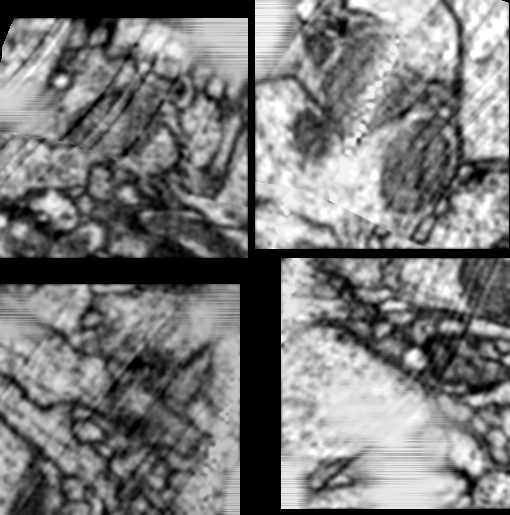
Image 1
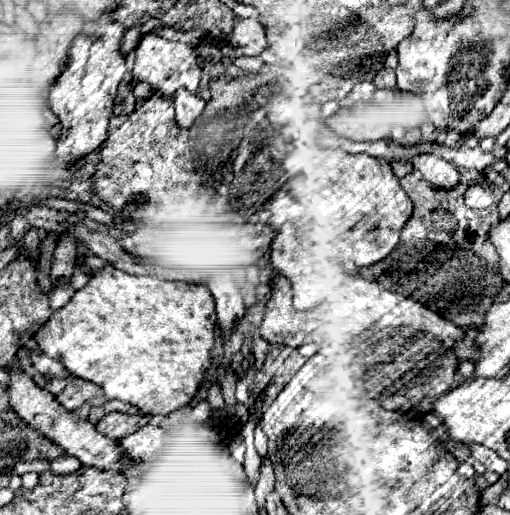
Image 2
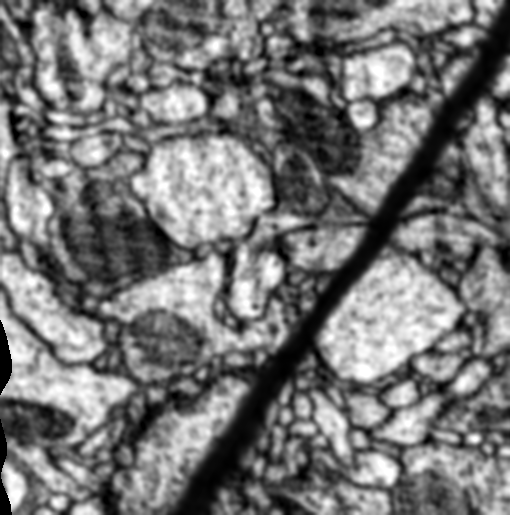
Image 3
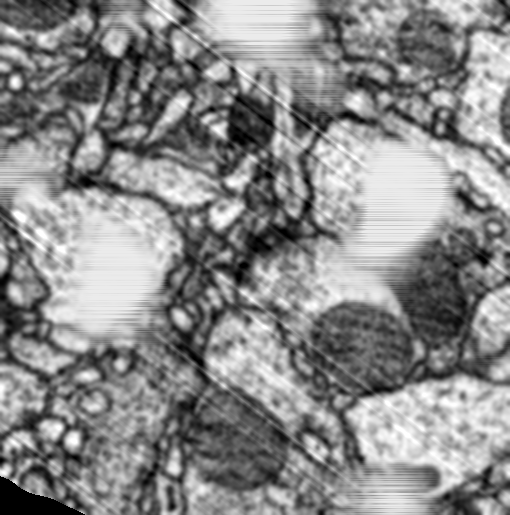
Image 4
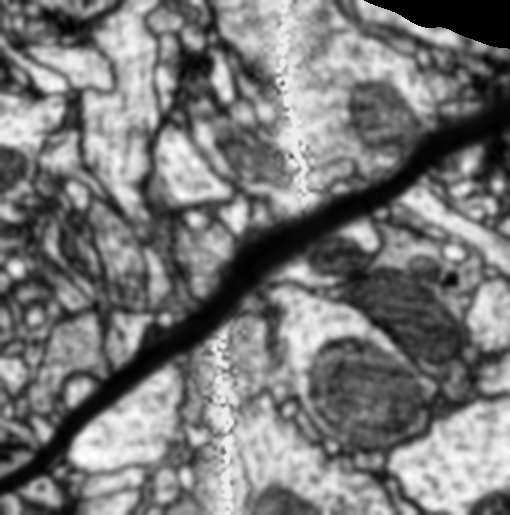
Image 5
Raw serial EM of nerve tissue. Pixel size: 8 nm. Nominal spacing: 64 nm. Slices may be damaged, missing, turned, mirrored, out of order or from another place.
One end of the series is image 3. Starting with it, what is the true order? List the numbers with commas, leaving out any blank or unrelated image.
3, 2, 1, 5, 4

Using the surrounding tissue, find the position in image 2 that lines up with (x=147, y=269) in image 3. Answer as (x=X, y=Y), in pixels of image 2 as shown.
(x=411, y=292)

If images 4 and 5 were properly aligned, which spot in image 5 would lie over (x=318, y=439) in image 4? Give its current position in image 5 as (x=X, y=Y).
(x=352, y=505)

